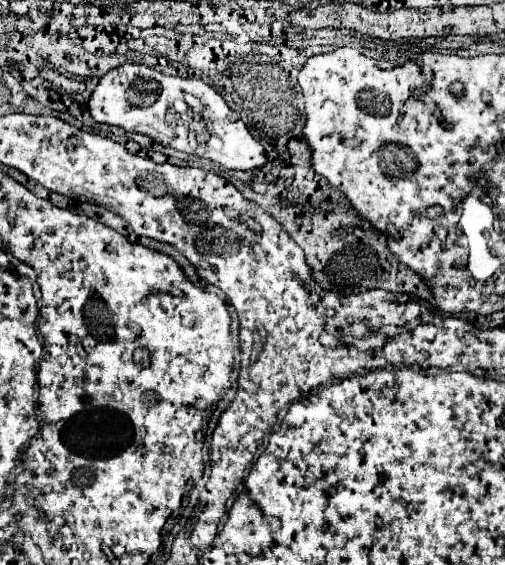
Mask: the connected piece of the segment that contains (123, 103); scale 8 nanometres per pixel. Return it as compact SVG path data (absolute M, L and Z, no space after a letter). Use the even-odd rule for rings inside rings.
M119 65L115 69L111 69L109 73L105 73L99 81L99 85L95 87L91 99L89 99L89 113L95 121L99 123L107 123L107 125L117 125L125 131L137 131L143 133L147 137L151 137L153 141L161 143L161 145L169 145L173 149L185 151L189 149L189 127L197 131L197 149L195 155L211 159L227 169L257 169L263 167L267 163L267 151L263 149L263 145L259 141L253 139L253 135L249 133L249 129L245 127L245 123L241 121L241 117L229 109L229 105L225 103L223 95L217 93L211 85L203 83L201 79L183 79L183 77L171 77L171 75L163 75L147 65Z

